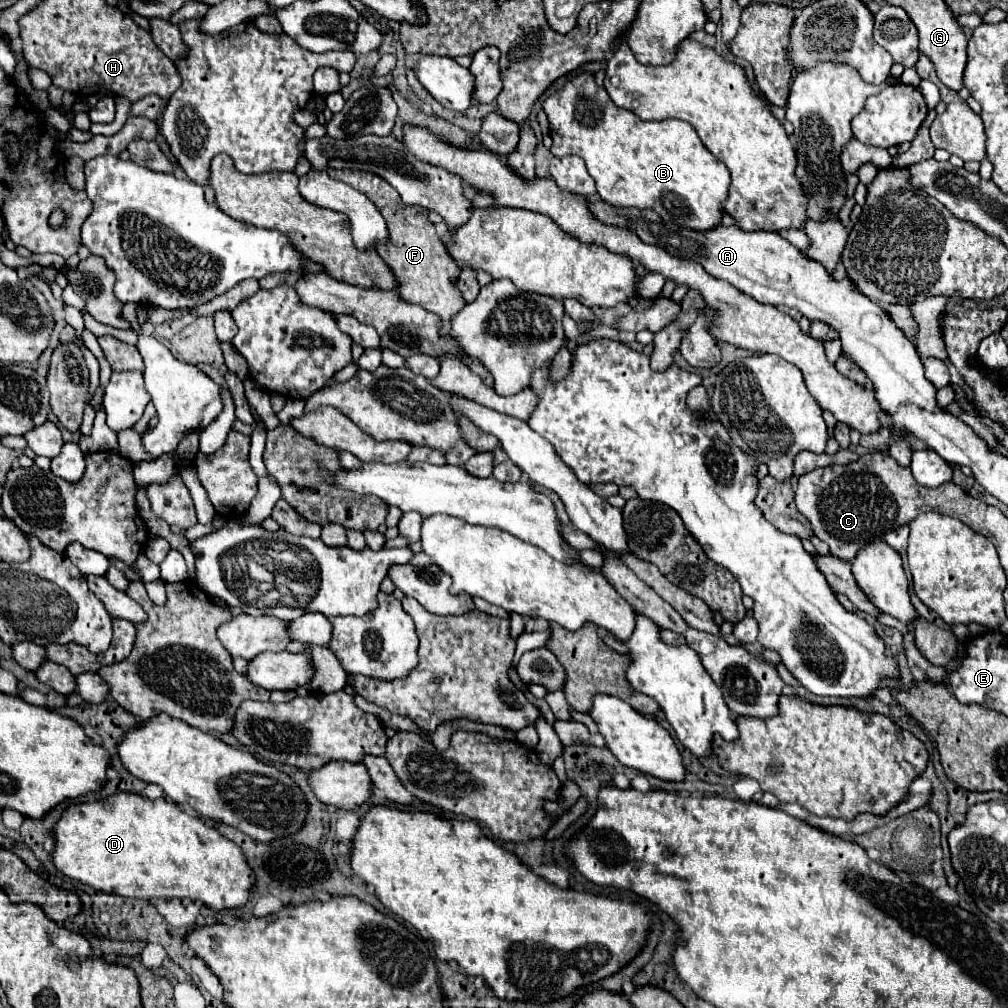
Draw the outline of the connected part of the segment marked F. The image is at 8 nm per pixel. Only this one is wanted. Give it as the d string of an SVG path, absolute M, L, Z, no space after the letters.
M329 169L327 171L331 179L343 181L357 191L365 193L375 207L381 211L385 221L389 223L389 235L393 235L393 247L381 247L377 251L381 259L387 263L387 267L393 271L397 279L397 295L405 303L417 303L425 307L427 311L435 313L441 319L441 335L447 337L451 331L451 319L467 305L463 299L457 281L459 281L459 267L449 259L449 253L445 251L445 245L435 233L435 225L427 217L427 209L419 205L405 205L397 191L389 187L381 177L367 173L367 171L351 171L351 169Z

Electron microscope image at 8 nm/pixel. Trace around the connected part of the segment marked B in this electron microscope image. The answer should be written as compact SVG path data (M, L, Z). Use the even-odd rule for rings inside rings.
M581 73L563 89L553 93L545 103L543 109L551 123L551 137L553 147L551 153L555 157L577 155L585 161L589 175L597 183L597 193L601 199L613 207L637 207L637 209L653 209L661 215L663 221L675 223L693 231L711 231L721 225L723 205L729 197L731 187L731 173L729 169L715 159L693 127L685 121L667 119L667 121L641 121L631 111L625 111L611 103L605 87L599 87L591 73Z

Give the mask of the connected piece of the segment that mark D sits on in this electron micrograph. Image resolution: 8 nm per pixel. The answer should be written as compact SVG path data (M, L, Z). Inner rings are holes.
M121 791L121 793L115 793L115 795L107 797L105 801L99 799L99 801L75 803L75 805L69 805L69 807L61 813L61 817L59 817L57 825L55 825L53 835L55 835L55 847L53 847L51 859L53 859L55 867L57 867L63 875L67 875L67 877L71 877L71 879L77 879L77 881L81 881L81 883L85 883L85 885L91 885L91 887L97 889L97 891L105 891L105 893L113 893L113 895L121 895L121 897L147 899L147 901L149 901L149 899L159 899L159 897L161 897L161 899L173 899L173 897L183 899L183 897L187 897L187 899L193 899L193 901L201 901L203 905L207 905L207 907L213 909L213 911L243 907L243 905L247 903L247 899L249 899L249 889L251 889L251 885L253 885L253 871L249 871L249 865L247 865L245 857L241 855L241 849L239 849L233 841L229 841L229 839L225 839L223 835L219 835L213 827L205 825L199 817L193 817L193 815L185 813L183 809L179 809L179 807L177 807L173 801L169 801L169 799L147 799L147 797L137 795L137 793Z

